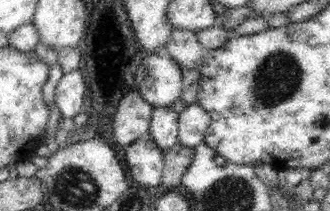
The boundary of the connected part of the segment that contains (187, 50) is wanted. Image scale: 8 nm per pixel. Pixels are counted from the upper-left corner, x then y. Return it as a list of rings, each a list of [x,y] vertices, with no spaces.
[[[174,29],[163,52],[173,56],[182,70],[191,70],[196,62],[200,62],[206,50],[200,45],[198,34],[194,31]]]

